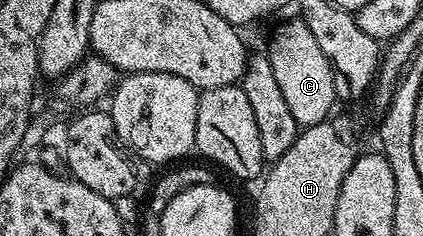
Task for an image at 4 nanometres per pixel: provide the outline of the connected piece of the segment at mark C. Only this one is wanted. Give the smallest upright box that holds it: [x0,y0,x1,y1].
[266,18,338,127]

